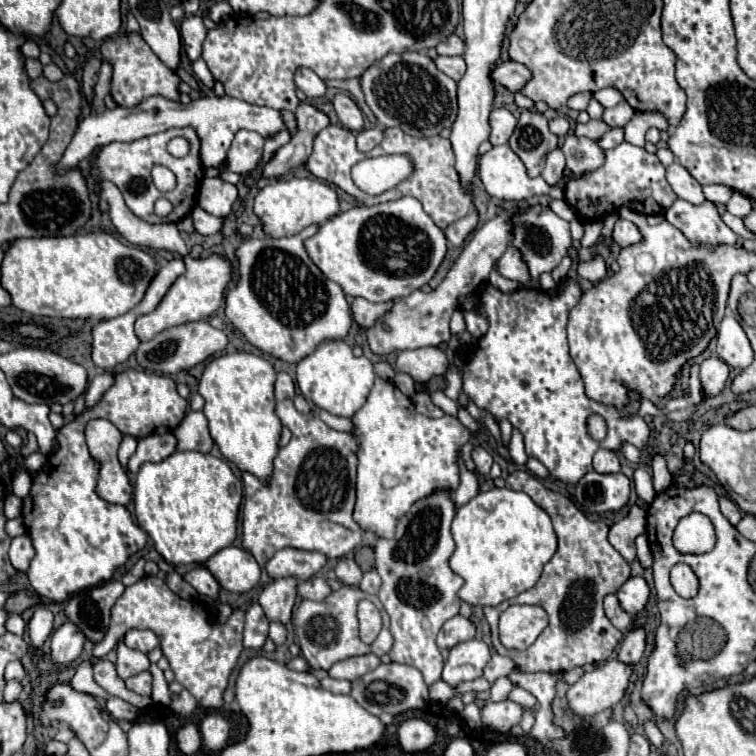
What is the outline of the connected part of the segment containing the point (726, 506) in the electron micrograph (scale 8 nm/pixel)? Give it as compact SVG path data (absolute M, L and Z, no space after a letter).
M720 498L720 510L722 510L722 514L726 516L726 520L728 520L732 526L736 526L736 524L740 522L740 518L742 518L740 508L738 508L734 502L730 502L728 498Z

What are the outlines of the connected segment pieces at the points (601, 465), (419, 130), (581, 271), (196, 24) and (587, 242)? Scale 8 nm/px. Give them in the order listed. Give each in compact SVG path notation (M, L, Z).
M600 448L596 454L594 454L594 470L598 474L614 474L614 472L620 472L620 460L618 460L618 454L610 452L610 450L604 450Z
M420 52L390 54L372 64L360 78L366 104L384 128L400 128L412 136L436 136L456 120L456 82Z
M594 253L590 261L580 262L577 273L580 276L583 275L583 278L597 283L607 275L607 267L602 257Z
M200 16L184 18L184 22L180 24L180 34L182 34L182 44L184 44L184 50L186 50L186 56L200 56L206 32L208 30L202 24Z
M598 219L597 221L591 221L585 224L584 226L584 236L581 239L581 246L582 247L589 247L592 246L597 242L600 236L600 231L603 226L603 219Z

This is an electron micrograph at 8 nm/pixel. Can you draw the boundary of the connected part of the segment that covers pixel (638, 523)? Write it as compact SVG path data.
M632 506L628 516L624 516L620 522L616 522L610 528L610 544L624 556L624 560L636 558L636 546L634 538L646 530L646 512L640 506Z

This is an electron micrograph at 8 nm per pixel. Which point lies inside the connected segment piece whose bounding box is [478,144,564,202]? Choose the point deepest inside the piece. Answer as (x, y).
(503, 174)

